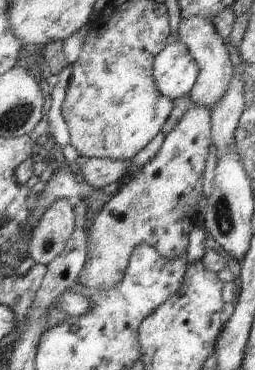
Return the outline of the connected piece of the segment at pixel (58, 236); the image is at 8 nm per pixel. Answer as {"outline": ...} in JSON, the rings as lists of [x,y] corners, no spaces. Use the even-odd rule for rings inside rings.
{"outline":[[[68,199],[52,202],[32,230],[28,256],[40,265],[49,265],[63,252],[75,225],[76,214]]]}

